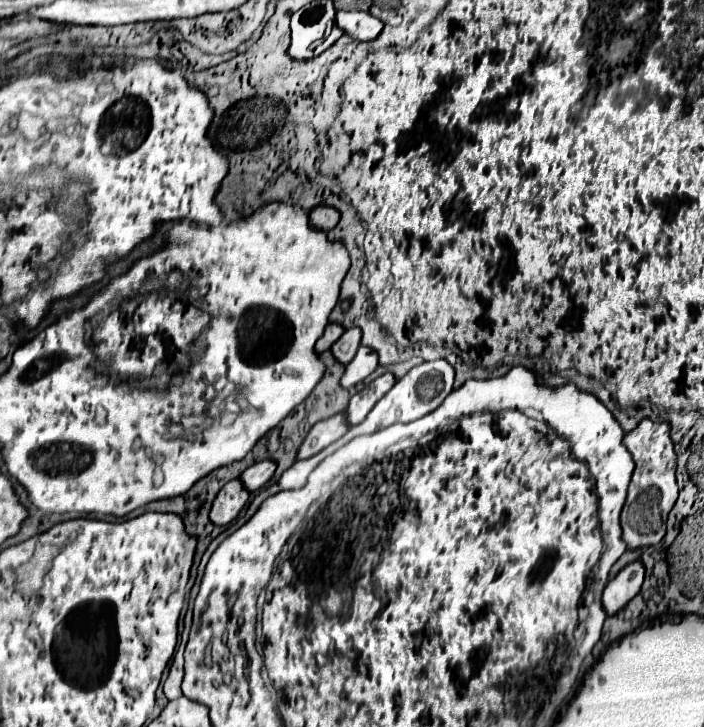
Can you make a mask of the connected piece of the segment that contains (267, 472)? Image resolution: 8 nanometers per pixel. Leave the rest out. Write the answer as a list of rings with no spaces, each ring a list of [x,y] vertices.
[[[258,461],[256,465],[248,467],[240,475],[240,479],[244,481],[244,487],[248,491],[258,491],[260,487],[264,487],[272,479],[274,471],[276,471],[276,461]]]

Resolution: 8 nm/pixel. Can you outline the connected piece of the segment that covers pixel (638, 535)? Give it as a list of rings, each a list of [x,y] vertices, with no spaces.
[[[642,419],[630,433],[624,435],[624,445],[634,457],[636,469],[632,473],[628,499],[622,509],[622,529],[628,547],[650,547],[660,543],[666,533],[666,517],[678,499],[676,485],[676,455],[670,439],[668,423],[654,423],[650,419]]]

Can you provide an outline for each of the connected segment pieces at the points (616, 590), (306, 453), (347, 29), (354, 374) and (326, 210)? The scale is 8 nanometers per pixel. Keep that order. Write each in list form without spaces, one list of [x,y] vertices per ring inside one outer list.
[[[640,559],[628,563],[604,589],[602,605],[608,615],[618,613],[642,587],[644,581],[644,565]]]
[[[346,411],[344,413],[336,413],[332,415],[330,419],[324,419],[324,421],[318,421],[308,437],[304,439],[302,447],[298,449],[298,459],[308,459],[312,455],[316,455],[318,451],[322,451],[324,447],[328,447],[330,443],[338,441],[340,437],[344,437],[348,433],[350,425],[348,425],[348,417],[346,417]]]
[[[338,11],[336,25],[356,41],[372,41],[380,35],[384,23],[364,11]]]
[[[360,347],[358,353],[356,353],[356,357],[346,367],[346,373],[342,377],[342,385],[344,387],[354,387],[354,385],[362,383],[376,367],[378,367],[376,351]]]
[[[316,205],[310,211],[310,217],[312,217],[312,225],[316,225],[318,229],[326,229],[326,231],[330,231],[340,221],[340,213],[328,205]]]

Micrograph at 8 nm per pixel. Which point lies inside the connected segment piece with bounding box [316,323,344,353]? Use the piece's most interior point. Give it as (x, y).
(332, 334)

